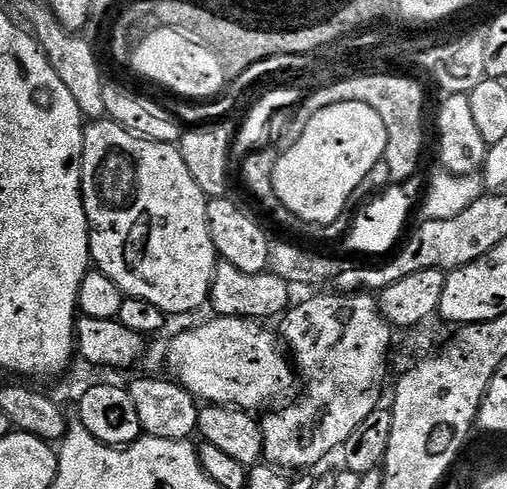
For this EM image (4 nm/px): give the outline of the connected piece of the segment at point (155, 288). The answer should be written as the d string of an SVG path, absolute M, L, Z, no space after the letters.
M91 120L86 123L83 131L83 207L87 217L91 261L102 274L109 276L109 280L113 280L113 284L120 286L126 297L149 300L149 304L157 304L157 308L161 308L161 312L165 312L169 316L191 314L194 310L208 305L217 265L213 236L209 232L208 201L207 195L201 192L197 180L193 180L193 176L189 176L189 168L185 168L185 160L181 156L178 145L142 138L139 134L129 132L121 124L110 120Z

